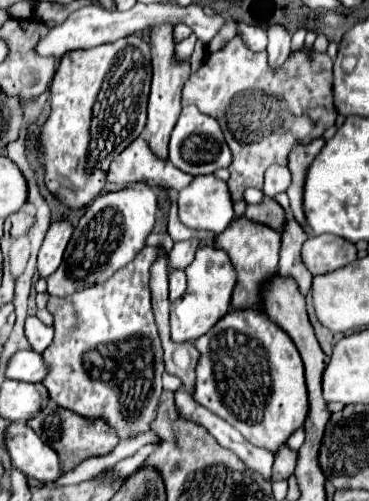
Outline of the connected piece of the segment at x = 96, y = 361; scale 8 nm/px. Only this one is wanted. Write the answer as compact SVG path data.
M143 247L131 265L119 269L119 273L109 277L105 283L87 287L67 297L49 297L47 303L47 309L55 317L55 339L41 353L47 365L47 377L43 377L41 383L47 387L49 399L85 417L103 417L119 433L121 439L149 431L163 391L163 349L151 311L149 291L149 267L155 257L157 247Z

